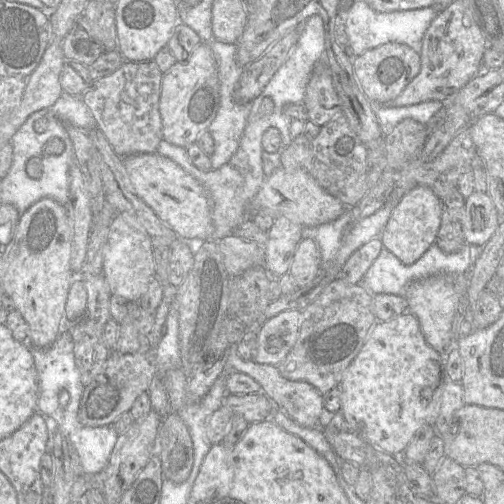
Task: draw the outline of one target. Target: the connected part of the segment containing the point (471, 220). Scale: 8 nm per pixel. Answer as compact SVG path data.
M474 191L465 198L462 230L469 245L484 246L496 231L501 217L490 196Z

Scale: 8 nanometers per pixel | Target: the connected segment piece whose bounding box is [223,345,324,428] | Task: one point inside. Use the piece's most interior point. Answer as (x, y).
(303, 403)

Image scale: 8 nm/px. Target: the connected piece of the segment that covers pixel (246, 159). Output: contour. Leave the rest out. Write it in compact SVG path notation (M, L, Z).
M258 100L251 102L250 113L239 146L231 159L218 169L202 171L192 163L185 148L173 145L164 139L158 145L157 152L160 155L177 163L194 177L207 192L211 203L213 241L219 241L221 238L233 234L243 220L251 218L248 216L249 205L265 180L262 162L262 137L265 131L270 127L277 128L281 133L282 148L289 145L292 140L290 127L293 119L286 116L282 109L277 111L277 107L274 107L271 114L260 115L260 105Z

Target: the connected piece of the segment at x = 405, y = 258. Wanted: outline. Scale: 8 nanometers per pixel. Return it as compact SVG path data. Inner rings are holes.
M416 186L396 203L379 237L403 264L416 262L435 243L441 223L441 201L429 187Z

